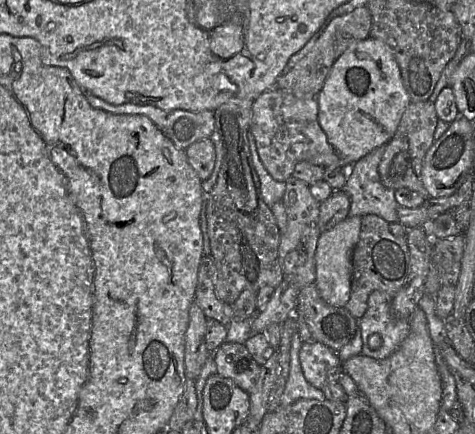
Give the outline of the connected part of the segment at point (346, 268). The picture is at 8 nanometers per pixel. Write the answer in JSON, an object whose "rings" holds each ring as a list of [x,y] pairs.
{"rings":[[[362,216],[347,217],[320,234],[315,253],[316,279],[314,284],[322,299],[335,307],[345,307],[350,298],[353,274],[352,255],[360,237]]]}

